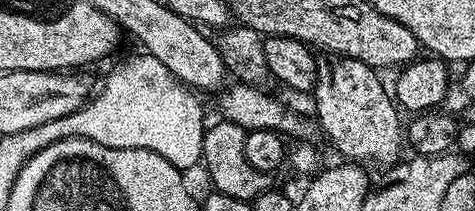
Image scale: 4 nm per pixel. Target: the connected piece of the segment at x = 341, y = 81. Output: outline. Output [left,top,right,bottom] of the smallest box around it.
[315,57,406,168]

